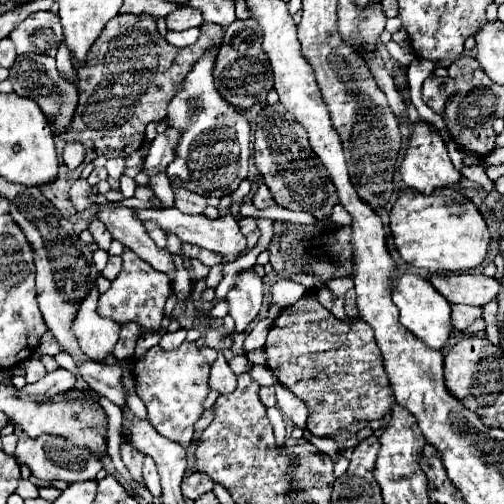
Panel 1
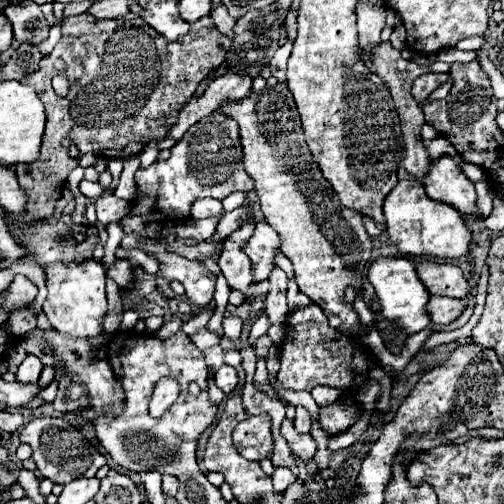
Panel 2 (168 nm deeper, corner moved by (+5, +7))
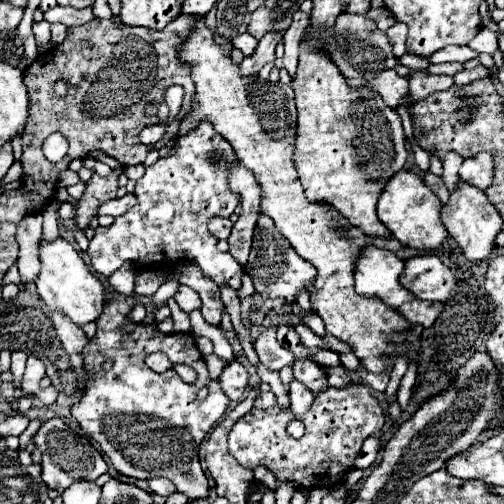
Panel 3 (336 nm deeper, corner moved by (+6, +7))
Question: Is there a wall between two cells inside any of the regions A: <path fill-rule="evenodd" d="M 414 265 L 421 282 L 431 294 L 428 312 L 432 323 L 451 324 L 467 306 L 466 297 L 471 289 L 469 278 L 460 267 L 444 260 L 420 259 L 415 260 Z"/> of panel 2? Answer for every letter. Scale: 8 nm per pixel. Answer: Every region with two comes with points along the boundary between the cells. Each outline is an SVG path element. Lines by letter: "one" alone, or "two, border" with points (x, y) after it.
A: two, border (431, 295), (449, 295), (461, 297), (465, 300)

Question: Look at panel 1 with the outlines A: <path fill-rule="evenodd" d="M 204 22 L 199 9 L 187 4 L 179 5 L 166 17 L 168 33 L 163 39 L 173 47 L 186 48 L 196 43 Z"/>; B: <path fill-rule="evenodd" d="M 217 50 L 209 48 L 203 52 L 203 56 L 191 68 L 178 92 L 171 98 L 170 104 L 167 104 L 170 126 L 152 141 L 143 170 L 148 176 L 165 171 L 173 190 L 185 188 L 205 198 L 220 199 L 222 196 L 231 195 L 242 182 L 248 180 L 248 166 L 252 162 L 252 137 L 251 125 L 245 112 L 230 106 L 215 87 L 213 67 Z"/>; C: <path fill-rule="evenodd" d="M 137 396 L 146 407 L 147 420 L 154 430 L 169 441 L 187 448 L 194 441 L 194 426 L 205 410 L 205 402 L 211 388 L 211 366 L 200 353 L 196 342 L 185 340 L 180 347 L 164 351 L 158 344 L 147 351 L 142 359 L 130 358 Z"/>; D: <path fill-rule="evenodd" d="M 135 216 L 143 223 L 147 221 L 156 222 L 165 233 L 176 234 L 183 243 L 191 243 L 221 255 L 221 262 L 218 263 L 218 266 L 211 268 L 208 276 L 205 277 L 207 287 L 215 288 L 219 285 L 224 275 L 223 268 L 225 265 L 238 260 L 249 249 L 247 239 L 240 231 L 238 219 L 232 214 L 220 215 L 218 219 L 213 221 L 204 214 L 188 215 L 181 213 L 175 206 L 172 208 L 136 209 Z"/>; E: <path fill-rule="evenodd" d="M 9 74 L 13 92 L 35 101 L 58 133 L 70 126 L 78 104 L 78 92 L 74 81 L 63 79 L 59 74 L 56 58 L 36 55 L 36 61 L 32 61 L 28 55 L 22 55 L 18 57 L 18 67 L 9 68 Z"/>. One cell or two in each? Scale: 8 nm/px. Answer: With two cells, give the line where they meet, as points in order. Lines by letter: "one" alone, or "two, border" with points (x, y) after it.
A: two, border (199, 28), (193, 26), (179, 31), (168, 30)
B: two, border (169, 128), (176, 129), (180, 137), (174, 157), (165, 170)
C: one
D: one
E: one

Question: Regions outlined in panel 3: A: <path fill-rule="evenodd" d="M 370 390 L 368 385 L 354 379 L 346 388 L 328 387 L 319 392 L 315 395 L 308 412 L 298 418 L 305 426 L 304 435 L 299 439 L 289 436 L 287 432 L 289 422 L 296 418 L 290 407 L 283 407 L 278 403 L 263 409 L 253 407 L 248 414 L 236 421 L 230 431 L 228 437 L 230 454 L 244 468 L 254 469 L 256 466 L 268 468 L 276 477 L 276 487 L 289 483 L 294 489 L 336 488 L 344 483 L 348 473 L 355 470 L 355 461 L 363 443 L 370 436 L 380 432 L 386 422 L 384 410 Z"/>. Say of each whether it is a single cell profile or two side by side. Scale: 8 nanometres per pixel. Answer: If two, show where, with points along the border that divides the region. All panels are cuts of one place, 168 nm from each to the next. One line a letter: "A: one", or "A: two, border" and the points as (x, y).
A: one

